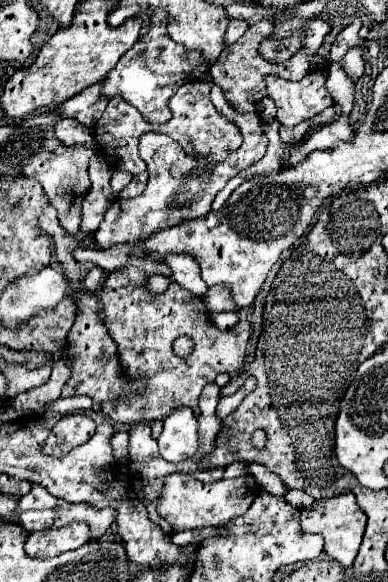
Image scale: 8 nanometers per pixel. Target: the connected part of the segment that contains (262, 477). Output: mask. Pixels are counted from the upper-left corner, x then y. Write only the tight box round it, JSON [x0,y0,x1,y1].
[250,464,288,496]

